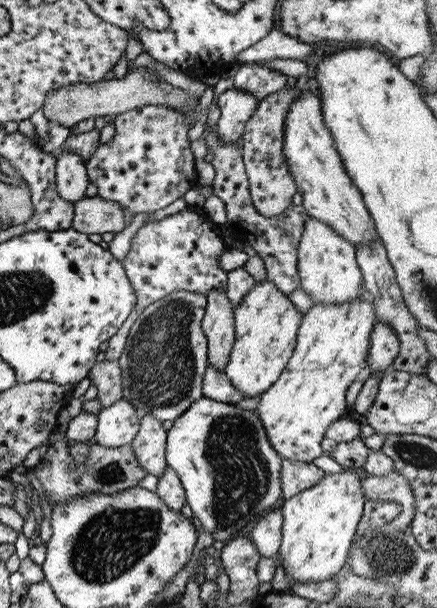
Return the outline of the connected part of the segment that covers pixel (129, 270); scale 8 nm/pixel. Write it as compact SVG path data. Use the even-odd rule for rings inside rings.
M187 207L162 220L150 221L139 228L133 237L131 249L125 259L121 261L125 274L137 294L137 303L127 318L127 321L119 328L119 331L109 340L109 345L105 351L105 358L110 361L117 361L126 347L128 335L131 328L135 325L140 314L153 302L161 301L161 298L173 294L173 292L195 292L203 294L205 298L209 296L211 290L226 290L228 282L228 273L219 267L219 256L227 248L223 237L224 227L213 223L206 212L201 207Z

